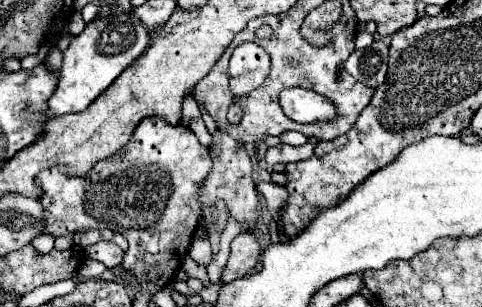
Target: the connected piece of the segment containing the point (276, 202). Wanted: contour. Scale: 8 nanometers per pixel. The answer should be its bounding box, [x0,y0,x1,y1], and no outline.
[256,183,288,233]

